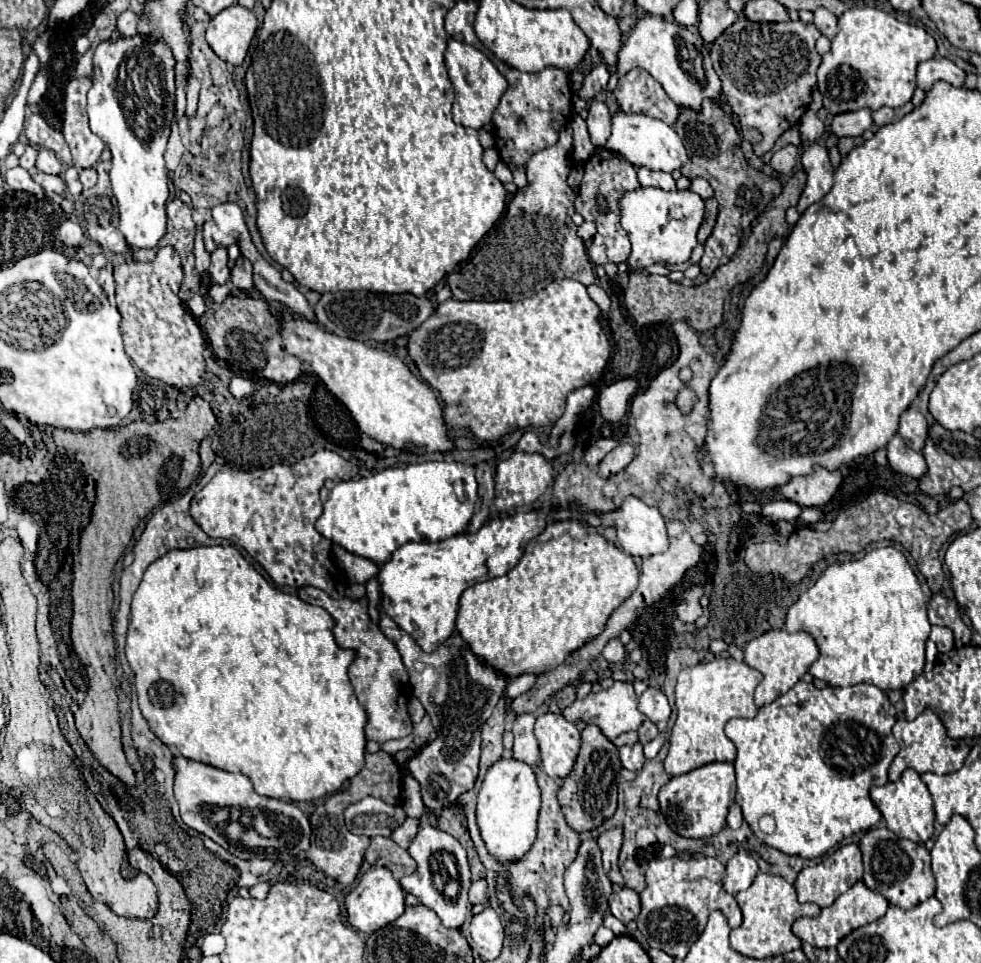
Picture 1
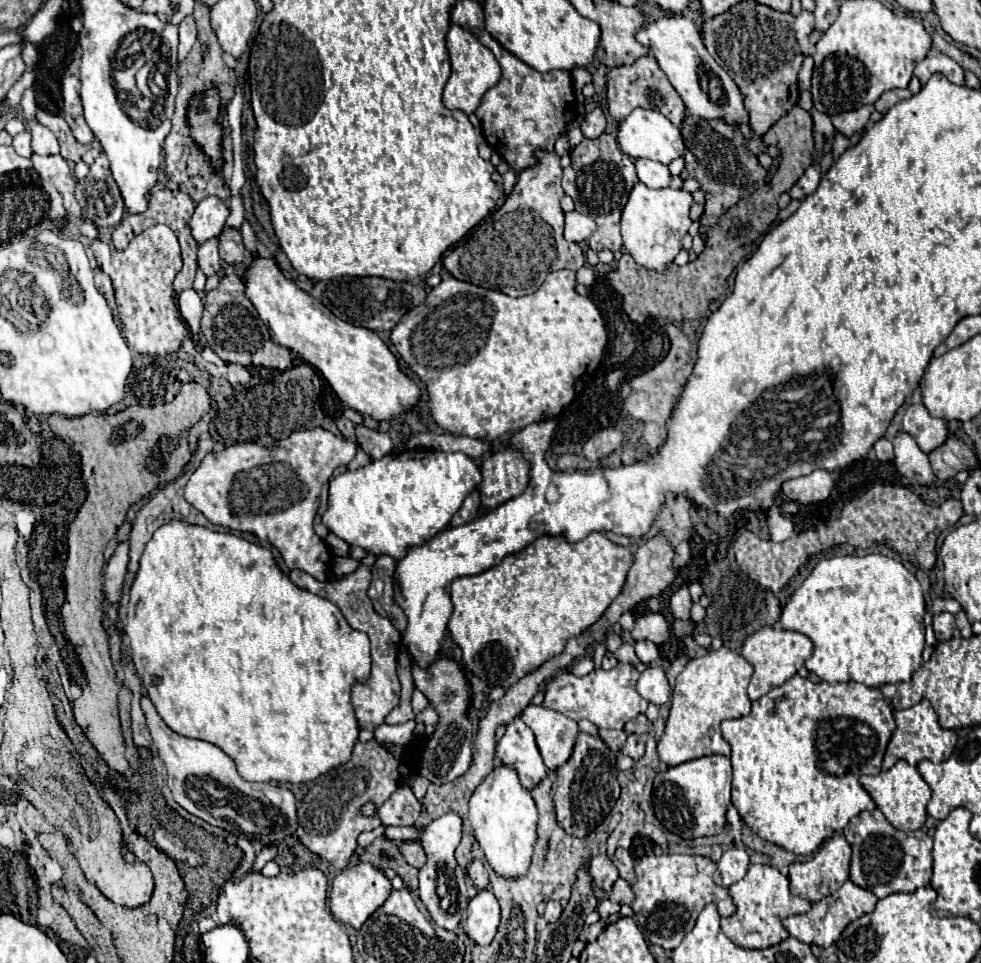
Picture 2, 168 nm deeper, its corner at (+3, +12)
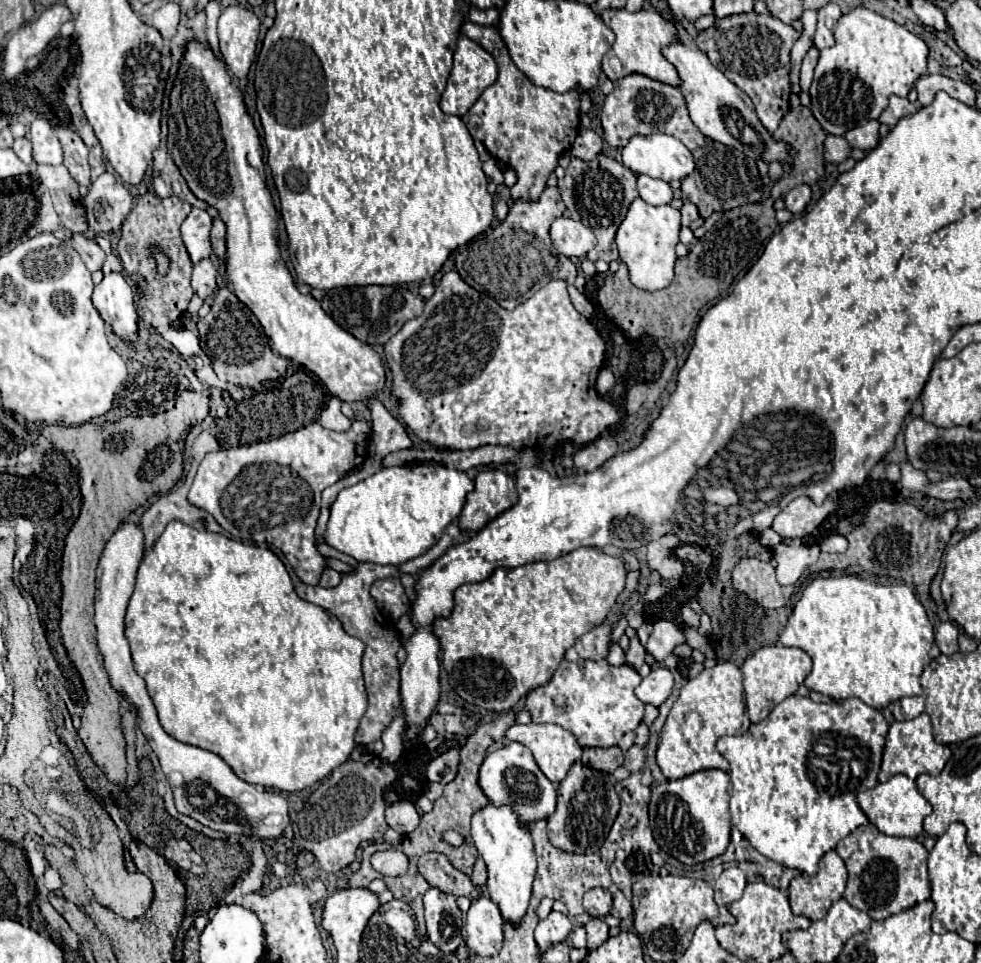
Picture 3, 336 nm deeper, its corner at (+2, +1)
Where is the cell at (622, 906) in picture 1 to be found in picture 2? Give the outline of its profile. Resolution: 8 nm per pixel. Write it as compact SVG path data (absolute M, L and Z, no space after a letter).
M618 878L618 880L614 882L612 892L610 892L610 900L612 900L612 902L618 902L618 904L632 904L634 892L632 892L630 884L628 884L626 880Z

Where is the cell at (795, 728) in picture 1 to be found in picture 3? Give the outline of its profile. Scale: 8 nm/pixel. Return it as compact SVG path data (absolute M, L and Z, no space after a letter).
M801 695L787 697L775 705L767 719L753 723L747 733L739 737L727 735L717 741L717 751L731 765L731 823L767 859L815 875L827 851L835 849L851 831L869 823L857 803L857 793L877 785L887 731L889 723L881 711L865 705L857 697L831 703L815 703Z

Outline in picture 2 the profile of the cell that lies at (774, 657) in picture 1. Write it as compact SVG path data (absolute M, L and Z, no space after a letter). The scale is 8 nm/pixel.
M778 624L760 628L742 646L742 656L754 666L754 674L752 674L750 686L748 686L748 698L758 700L764 694L768 694L772 688L784 684L788 678L792 678L804 666L804 662L812 656L812 650L814 650L814 646L812 646L810 638L800 632L784 630Z

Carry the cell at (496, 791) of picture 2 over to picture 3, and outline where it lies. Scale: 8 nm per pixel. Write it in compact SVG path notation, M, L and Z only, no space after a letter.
M487 803L471 819L471 837L475 841L479 855L487 865L489 897L501 909L503 919L517 923L527 911L529 897L531 897L531 883L537 871L533 837L529 827L525 827L525 823L519 819L513 807L509 805L493 807L493 803Z

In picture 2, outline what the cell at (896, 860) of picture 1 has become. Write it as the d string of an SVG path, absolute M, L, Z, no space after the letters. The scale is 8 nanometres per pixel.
M872 810L854 816L842 834L852 848L850 880L860 888L870 890L876 898L886 898L894 892L914 892L930 884L932 838L926 832L902 832L894 828L880 810Z

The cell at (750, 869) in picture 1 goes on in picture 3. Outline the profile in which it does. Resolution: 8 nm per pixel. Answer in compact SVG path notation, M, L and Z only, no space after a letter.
M727 867L719 879L715 881L715 903L717 905L731 905L733 901L741 899L743 889L747 885L747 877L739 867Z

